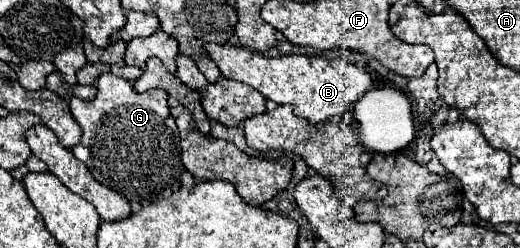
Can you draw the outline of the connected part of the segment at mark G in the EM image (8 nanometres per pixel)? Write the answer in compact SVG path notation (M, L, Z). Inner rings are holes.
M104 73L96 81L98 95L92 101L84 101L80 97L70 99L70 111L76 123L82 129L82 139L78 145L72 147L76 159L80 159L96 181L114 189L116 193L124 195L128 201L138 201L140 205L148 205L156 199L168 197L180 189L180 177L186 171L180 161L180 143L178 143L178 129L168 109L168 93L164 89L150 89L148 93L136 93L132 83Z

